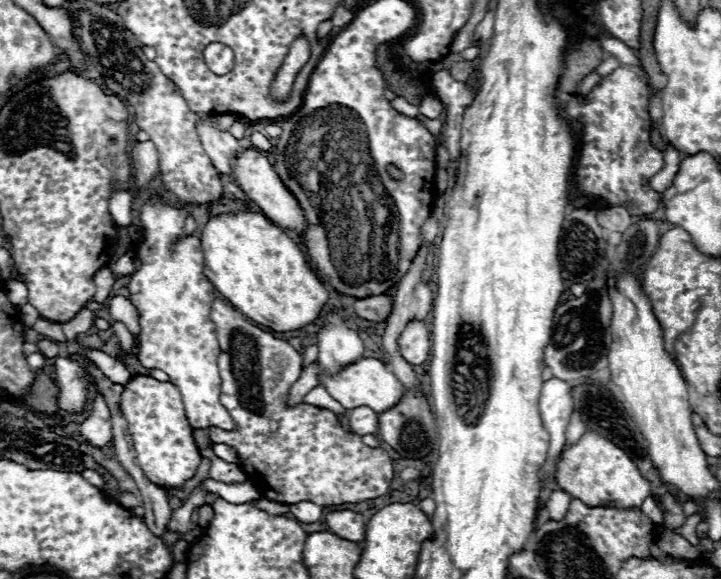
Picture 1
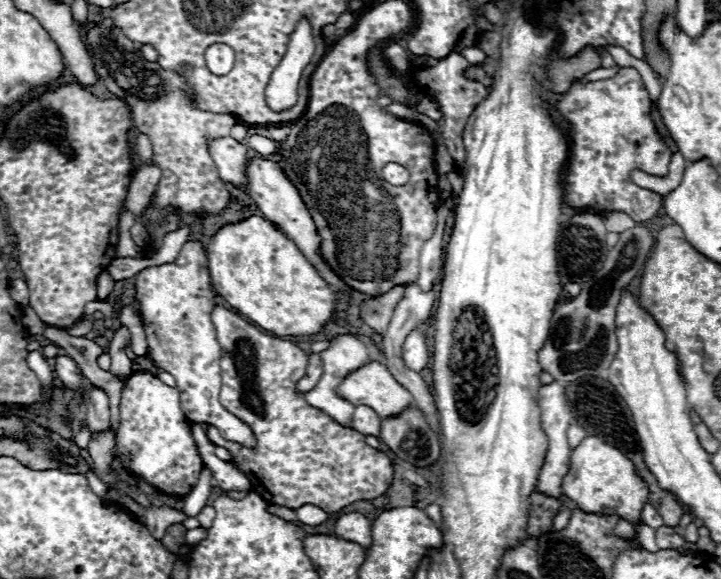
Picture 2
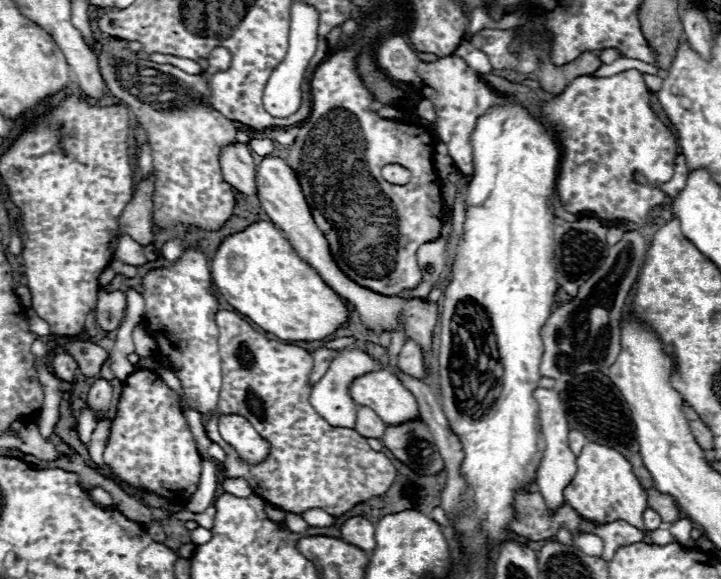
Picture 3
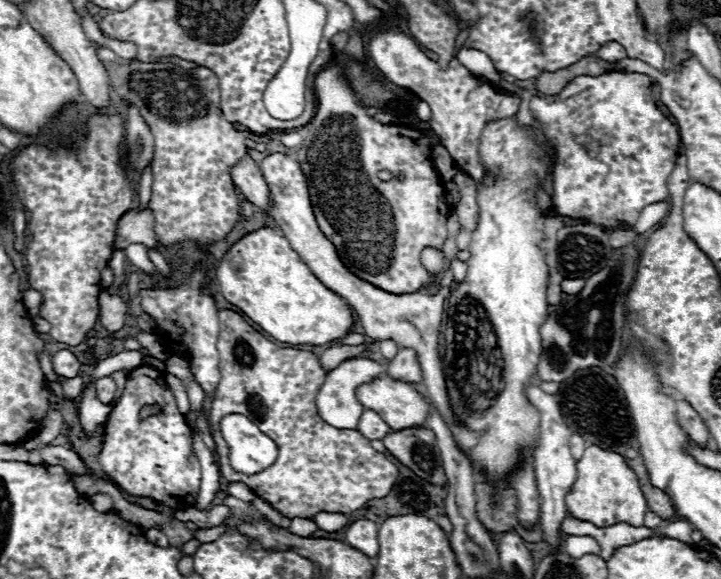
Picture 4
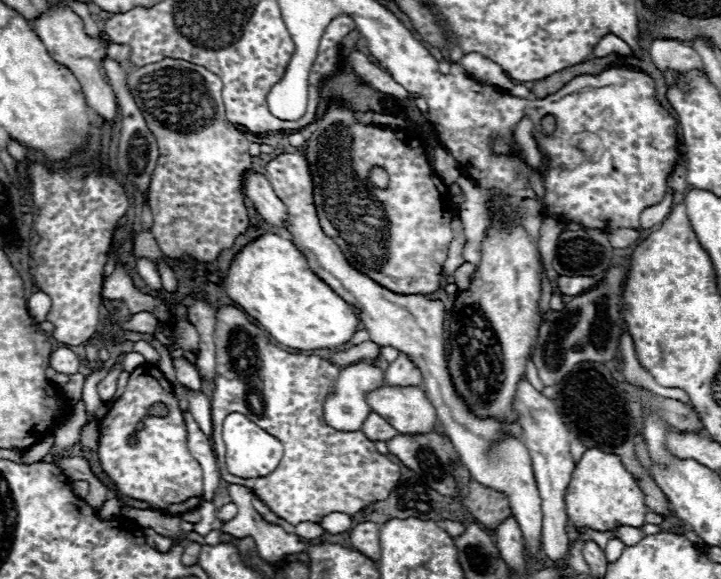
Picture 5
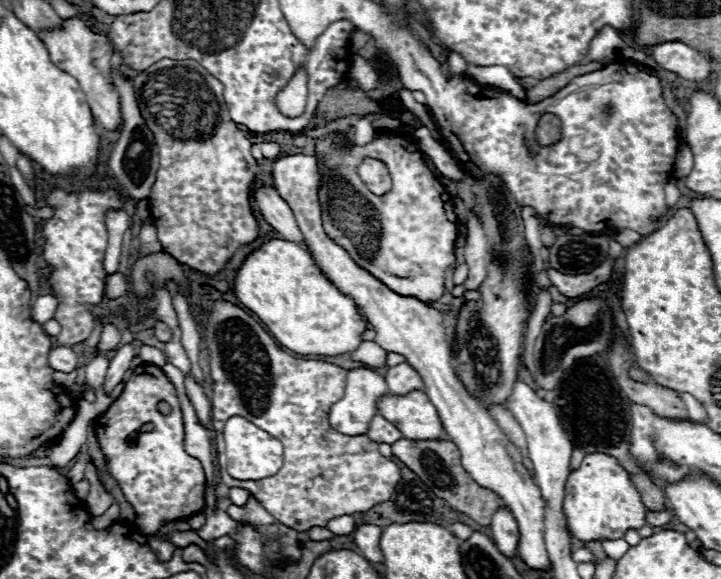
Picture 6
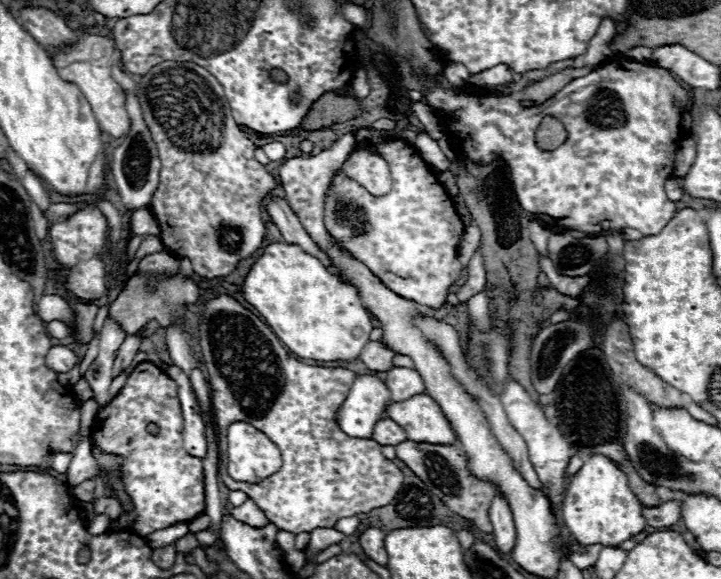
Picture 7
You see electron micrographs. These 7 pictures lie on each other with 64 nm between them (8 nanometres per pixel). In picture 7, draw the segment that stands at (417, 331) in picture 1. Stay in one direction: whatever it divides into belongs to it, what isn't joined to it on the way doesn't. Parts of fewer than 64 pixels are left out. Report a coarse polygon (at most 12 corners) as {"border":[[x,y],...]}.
{"border":[[396,366],[386,372],[394,402],[422,394],[424,380],[416,370]]}

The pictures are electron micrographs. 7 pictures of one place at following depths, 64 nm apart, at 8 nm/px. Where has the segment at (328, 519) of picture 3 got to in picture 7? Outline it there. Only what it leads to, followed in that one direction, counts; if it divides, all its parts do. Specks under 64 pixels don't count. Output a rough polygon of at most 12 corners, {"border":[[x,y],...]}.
{"border":[[356,516],[340,518],[334,530],[354,534],[358,530]]}

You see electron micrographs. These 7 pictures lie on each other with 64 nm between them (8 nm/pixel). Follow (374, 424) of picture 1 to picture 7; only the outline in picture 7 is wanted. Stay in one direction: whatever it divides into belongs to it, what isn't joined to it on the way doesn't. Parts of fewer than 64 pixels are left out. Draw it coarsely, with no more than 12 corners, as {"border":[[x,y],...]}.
{"border":[[380,418],[372,440],[382,446],[396,446],[406,432],[390,418]]}

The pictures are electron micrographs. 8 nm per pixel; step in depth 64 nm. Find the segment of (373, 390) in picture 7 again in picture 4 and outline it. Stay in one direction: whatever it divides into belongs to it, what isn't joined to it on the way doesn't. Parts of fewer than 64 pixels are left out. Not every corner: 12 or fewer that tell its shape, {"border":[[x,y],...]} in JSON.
{"border":[[362,356],[330,370],[316,394],[322,420],[356,430],[358,384],[382,374]]}

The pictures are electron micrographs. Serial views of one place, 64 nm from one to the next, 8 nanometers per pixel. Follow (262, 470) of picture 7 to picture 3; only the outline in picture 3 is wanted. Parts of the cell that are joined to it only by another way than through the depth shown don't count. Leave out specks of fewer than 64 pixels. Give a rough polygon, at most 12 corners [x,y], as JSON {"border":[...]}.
{"border":[[222,414],[220,436],[244,460],[268,456],[268,442],[242,416]]}

